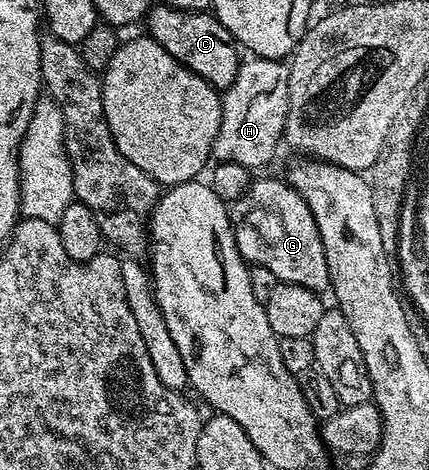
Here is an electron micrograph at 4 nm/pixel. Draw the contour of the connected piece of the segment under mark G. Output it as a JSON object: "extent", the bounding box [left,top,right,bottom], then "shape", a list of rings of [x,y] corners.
{"extent":[229,178,330,292],"shape":[[[255,178],[246,192],[229,204],[230,224],[238,252],[247,264],[272,269],[283,283],[325,292],[330,287],[328,261],[324,257],[324,245],[320,241],[312,209],[294,187],[278,179]]]}

